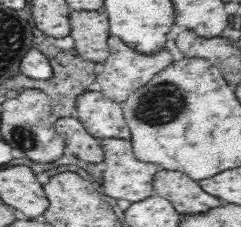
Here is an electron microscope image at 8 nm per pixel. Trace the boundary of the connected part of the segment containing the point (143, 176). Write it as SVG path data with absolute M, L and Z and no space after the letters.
M100 139L100 147L104 151L106 165L108 166L106 171L103 172L103 182L99 186L99 190L103 195L117 200L128 200L134 203L141 202L146 198L151 198L155 194L153 180L158 167L136 159L130 139Z

